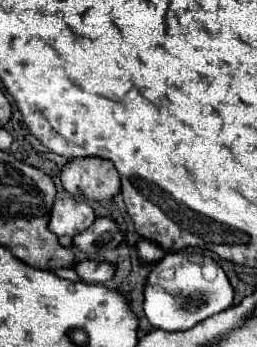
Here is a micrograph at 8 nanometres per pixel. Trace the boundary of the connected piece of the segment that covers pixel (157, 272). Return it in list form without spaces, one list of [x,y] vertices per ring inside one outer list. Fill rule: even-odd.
[[[186,250],[166,252],[152,267],[144,285],[144,313],[148,321],[166,331],[186,331],[200,321],[228,309],[234,301],[234,291],[223,269],[211,257]],[[198,262],[198,263],[197,263]],[[202,293],[198,297],[186,297]]]

